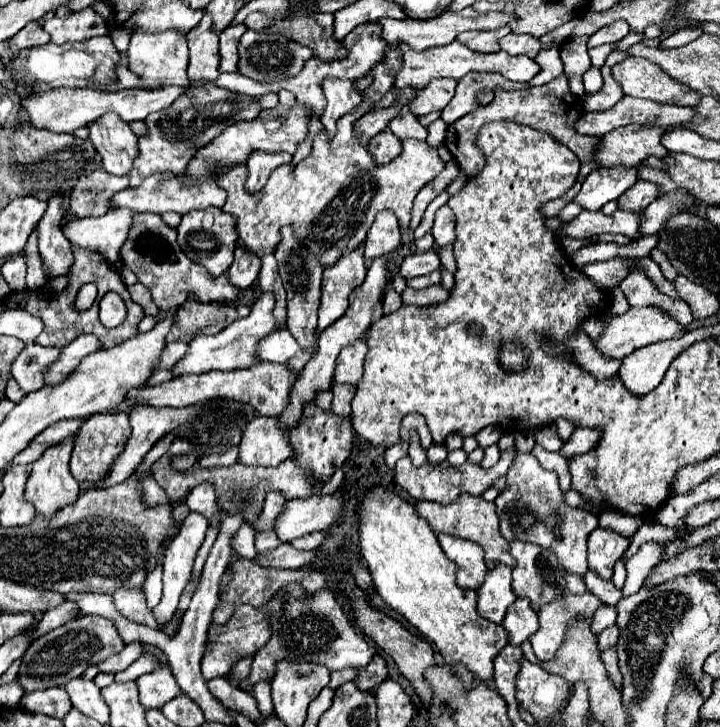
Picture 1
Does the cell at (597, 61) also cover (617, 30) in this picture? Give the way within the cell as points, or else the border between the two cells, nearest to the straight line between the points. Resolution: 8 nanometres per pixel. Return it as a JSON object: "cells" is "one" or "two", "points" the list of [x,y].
{"cells":"two","points":[[589,48],[594,48],[597,46],[602,46],[603,44],[613,42],[616,43]]}

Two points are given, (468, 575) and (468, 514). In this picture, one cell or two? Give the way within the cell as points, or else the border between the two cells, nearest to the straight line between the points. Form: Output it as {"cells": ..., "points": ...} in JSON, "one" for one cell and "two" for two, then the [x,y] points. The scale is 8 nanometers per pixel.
{"cells":"two","points":[[436,533],[450,534],[451,536],[475,542],[475,544],[482,546],[483,550],[485,551],[485,564],[487,565],[487,568],[490,571]]}

